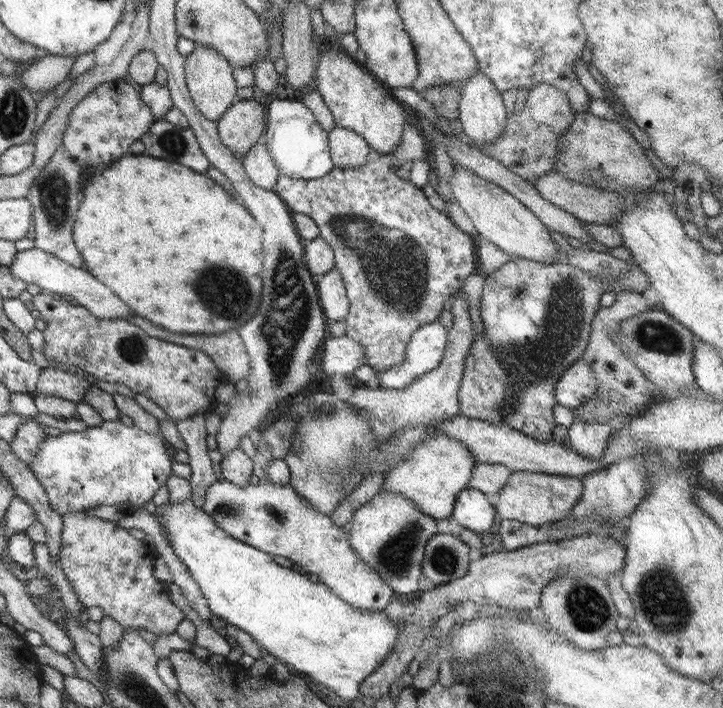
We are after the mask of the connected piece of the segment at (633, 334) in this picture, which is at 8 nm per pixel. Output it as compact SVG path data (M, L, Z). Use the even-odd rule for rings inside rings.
M651 309L620 324L612 339L616 345L642 370L643 376L670 397L680 395L682 388L697 388L693 372L694 338L690 329L666 312Z

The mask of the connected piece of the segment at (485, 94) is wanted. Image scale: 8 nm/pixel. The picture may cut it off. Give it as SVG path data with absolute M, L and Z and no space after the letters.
M478 71L472 77L468 77L462 84L461 99L459 104L459 119L463 124L464 132L470 137L476 146L484 143L494 143L502 137L508 124L506 106L502 103L502 93L488 78L486 73Z

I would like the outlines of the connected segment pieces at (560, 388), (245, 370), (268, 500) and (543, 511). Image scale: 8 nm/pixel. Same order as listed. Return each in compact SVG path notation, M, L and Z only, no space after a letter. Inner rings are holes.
M582 358L578 359L557 382L555 388L557 404L574 410L584 405L586 401L598 397L598 381L588 364L583 361Z
M132 316L132 324L142 328L146 334L172 344L184 345L186 348L204 351L214 365L223 373L225 381L235 384L247 379L251 372L251 360L242 337L236 330L228 330L222 334L174 334L150 324L144 318Z
M220 479L206 489L204 511L218 527L236 540L244 541L271 556L284 556L293 563L298 562L310 575L318 576L318 582L328 586L338 598L342 598L350 606L360 610L385 610L388 603L396 597L395 592L352 550L346 529L338 527L330 517L317 512L315 507L304 502L302 496L290 484L278 486L266 481L256 485L250 483L248 486L236 486Z
M528 470L513 471L500 490L494 507L503 520L516 520L530 526L549 525L564 520L582 496L582 481L579 477L558 476Z

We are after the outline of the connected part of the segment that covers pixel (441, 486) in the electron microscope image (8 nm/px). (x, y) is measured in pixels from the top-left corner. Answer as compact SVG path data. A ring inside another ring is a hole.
M436 431L424 437L412 451L408 451L408 455L402 457L402 461L388 471L382 489L400 493L408 497L423 514L436 521L444 520L453 514L456 496L468 489L474 465L472 453L464 443L448 437L442 431Z

